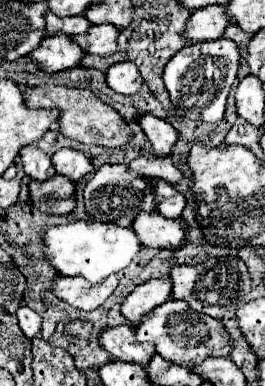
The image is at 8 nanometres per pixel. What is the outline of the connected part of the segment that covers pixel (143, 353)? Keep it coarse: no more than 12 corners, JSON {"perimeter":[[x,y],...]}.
{"perimeter":[[129,325],[105,329],[99,343],[113,359],[149,365],[153,343]]}

